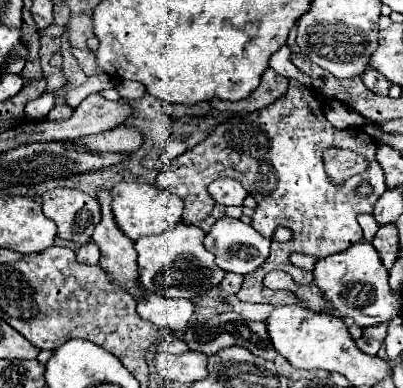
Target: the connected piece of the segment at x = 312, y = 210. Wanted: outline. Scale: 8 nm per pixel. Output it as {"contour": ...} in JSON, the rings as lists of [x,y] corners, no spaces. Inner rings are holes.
{"contour":[[[289,80],[289,90],[287,90],[287,94],[283,94],[283,98],[279,98],[277,102],[273,102],[271,106],[267,106],[263,110],[249,112],[245,116],[239,116],[235,120],[219,124],[203,142],[199,142],[197,146],[193,146],[191,150],[181,154],[175,162],[167,164],[159,171],[156,177],[156,186],[167,190],[167,192],[177,194],[185,202],[183,222],[187,222],[187,224],[197,224],[199,220],[203,220],[212,213],[215,201],[209,195],[207,187],[216,178],[229,176],[229,178],[237,178],[245,186],[245,190],[257,200],[257,208],[255,208],[251,226],[259,234],[271,236],[277,226],[287,226],[295,232],[295,238],[287,244],[271,242],[271,254],[269,254],[267,262],[263,266],[259,266],[259,270],[245,276],[245,282],[243,282],[241,290],[237,292],[239,300],[243,300],[243,302],[265,302],[265,304],[273,304],[273,306],[297,304],[299,298],[295,298],[295,294],[291,294],[291,290],[269,290],[263,284],[265,274],[271,270],[285,270],[287,274],[293,276],[293,266],[289,262],[291,252],[303,252],[303,254],[309,254],[315,258],[325,258],[325,256],[343,252],[351,244],[357,244],[363,240],[363,230],[357,222],[357,216],[361,212],[373,214],[373,206],[375,206],[377,198],[385,192],[383,170],[377,164],[377,176],[353,176],[345,184],[335,184],[327,178],[325,164],[323,164],[323,150],[327,150],[327,148],[347,148],[347,150],[353,150],[353,152],[365,156],[367,164],[369,164],[367,170],[371,170],[371,166],[377,162],[375,160],[375,148],[377,146],[375,146],[375,140],[371,136],[367,136],[361,128],[347,128],[347,130],[333,128],[329,124],[329,120],[325,118],[325,110],[319,104],[319,94],[315,94],[313,88],[307,88],[297,80]],[[361,180],[369,180],[373,184],[373,194],[369,198],[359,196],[355,192],[355,186]]]}

